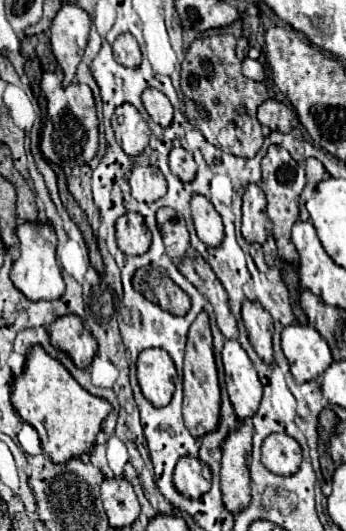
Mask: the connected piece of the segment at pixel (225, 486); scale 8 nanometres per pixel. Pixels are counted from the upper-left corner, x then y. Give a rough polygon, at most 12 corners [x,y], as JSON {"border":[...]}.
{"border":[[241,420],[221,446],[221,490],[235,514],[251,500],[253,428]]}

